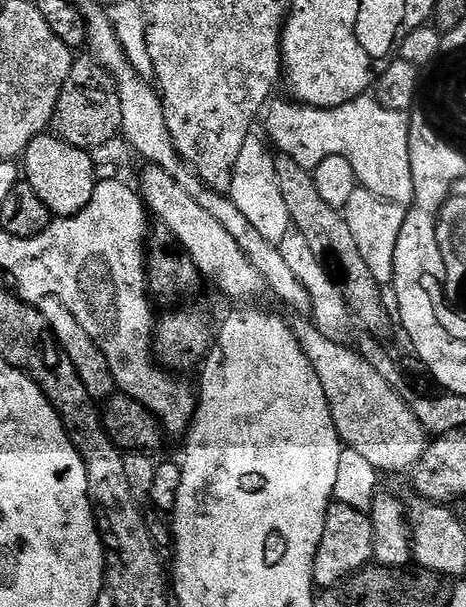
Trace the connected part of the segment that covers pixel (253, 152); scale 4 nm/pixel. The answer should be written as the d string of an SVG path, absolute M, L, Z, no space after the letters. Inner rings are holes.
M250 135L245 139L244 147L236 162L229 196L247 221L254 225L259 235L268 243L278 245L292 228L292 223L290 214L287 213L287 205L284 204L283 195L279 192L274 156L266 148L268 149L266 142L263 139L261 141L256 135Z

